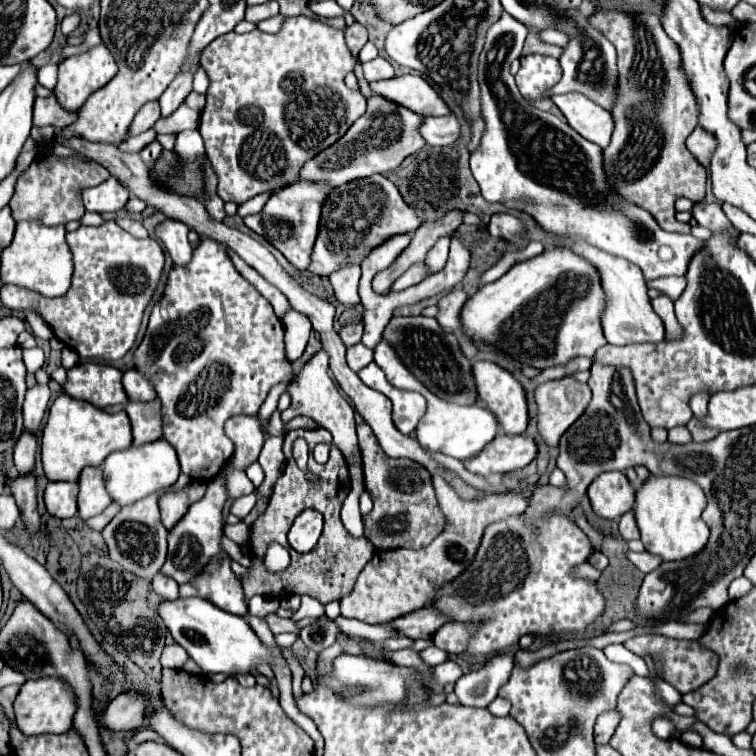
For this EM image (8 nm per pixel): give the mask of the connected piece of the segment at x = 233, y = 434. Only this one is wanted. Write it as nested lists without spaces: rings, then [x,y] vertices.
[[[232,416],[224,424],[224,430],[236,446],[236,452],[232,456],[232,466],[236,470],[246,470],[248,468],[246,476],[258,488],[264,480],[264,472],[262,472],[262,468],[256,460],[260,456],[264,440],[266,440],[264,434],[262,434],[258,418],[256,416]]]

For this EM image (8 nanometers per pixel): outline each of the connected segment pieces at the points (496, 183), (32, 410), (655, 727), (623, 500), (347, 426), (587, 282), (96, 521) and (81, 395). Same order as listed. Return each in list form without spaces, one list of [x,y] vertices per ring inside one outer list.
[[[502,12],[500,18],[488,28],[484,50],[480,54],[478,82],[486,130],[480,142],[480,150],[476,150],[476,154],[470,156],[470,168],[476,182],[482,188],[482,196],[488,202],[520,202],[522,210],[530,214],[544,230],[580,238],[608,254],[616,254],[634,262],[644,272],[646,282],[662,276],[684,276],[692,254],[700,248],[702,242],[690,234],[664,232],[644,208],[638,208],[636,204],[616,194],[616,190],[612,190],[604,174],[602,148],[582,138],[574,128],[570,128],[568,122],[562,122],[550,112],[534,108],[518,92],[514,76],[508,72],[508,68],[512,60],[518,60],[522,56],[526,36],[528,28],[520,24],[516,18],[512,18],[508,12]]]
[[[36,384],[34,388],[28,388],[24,400],[24,430],[28,430],[30,434],[38,434],[42,426],[42,418],[46,414],[48,400],[50,400],[48,386]]]
[[[657,718],[652,724],[652,731],[660,739],[669,739],[670,734],[675,730],[675,725],[668,718]]]
[[[604,472],[588,486],[592,510],[608,520],[620,518],[634,506],[634,488],[624,472]]]
[[[320,348],[302,368],[302,372],[298,374],[298,378],[294,382],[290,382],[288,386],[288,394],[290,394],[290,408],[282,412],[282,420],[288,422],[296,416],[308,416],[312,418],[318,426],[326,428],[332,434],[332,445],[319,444],[314,448],[314,459],[324,464],[329,458],[331,446],[335,446],[344,454],[344,458],[348,460],[350,466],[360,466],[362,458],[360,458],[360,450],[358,450],[358,438],[356,438],[356,424],[354,424],[354,408],[338,394],[332,378],[328,376],[330,370],[330,360],[328,360],[328,352],[324,348]]]
[[[554,246],[536,258],[518,262],[502,278],[480,288],[462,308],[462,326],[468,338],[496,344],[516,360],[544,370],[556,364],[566,364],[574,356],[592,358],[594,352],[606,344],[600,326],[604,302],[608,300],[604,298],[604,288],[600,288],[600,274],[596,274],[596,266],[572,250]]]
[[[112,502],[102,514],[98,514],[98,516],[86,520],[86,524],[90,524],[90,528],[94,528],[94,530],[102,530],[102,528],[114,518],[114,514],[120,512],[120,508],[122,508],[122,506],[116,506],[116,502]]]
[[[80,362],[70,368],[64,390],[72,398],[88,400],[98,408],[130,402],[122,388],[122,370],[100,362]]]

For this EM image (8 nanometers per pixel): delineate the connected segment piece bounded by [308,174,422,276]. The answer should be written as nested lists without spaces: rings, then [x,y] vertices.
[[[380,174],[370,178],[360,178],[348,184],[342,184],[332,190],[322,210],[320,234],[312,252],[310,272],[320,276],[330,276],[334,270],[346,264],[360,264],[372,248],[382,244],[392,234],[414,232],[422,220],[418,218],[416,210],[408,206],[398,192],[398,188]]]

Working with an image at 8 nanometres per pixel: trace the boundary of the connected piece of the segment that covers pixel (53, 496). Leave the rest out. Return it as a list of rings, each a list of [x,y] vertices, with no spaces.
[[[48,482],[44,492],[46,508],[56,518],[72,518],[76,516],[76,498],[80,484],[78,482]]]

